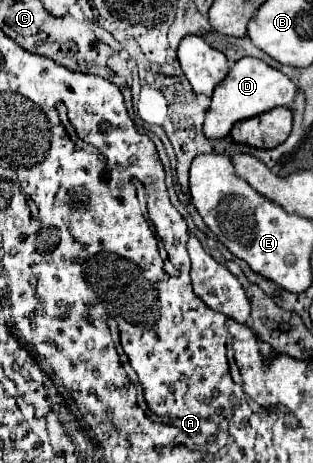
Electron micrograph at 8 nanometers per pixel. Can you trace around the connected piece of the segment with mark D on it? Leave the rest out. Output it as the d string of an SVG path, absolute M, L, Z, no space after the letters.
M243 57L229 69L227 77L215 87L203 131L209 139L227 137L231 127L237 121L261 115L261 113L271 111L275 107L289 107L291 109L295 95L297 95L297 85L287 75L283 75L281 71L269 67L261 59Z

